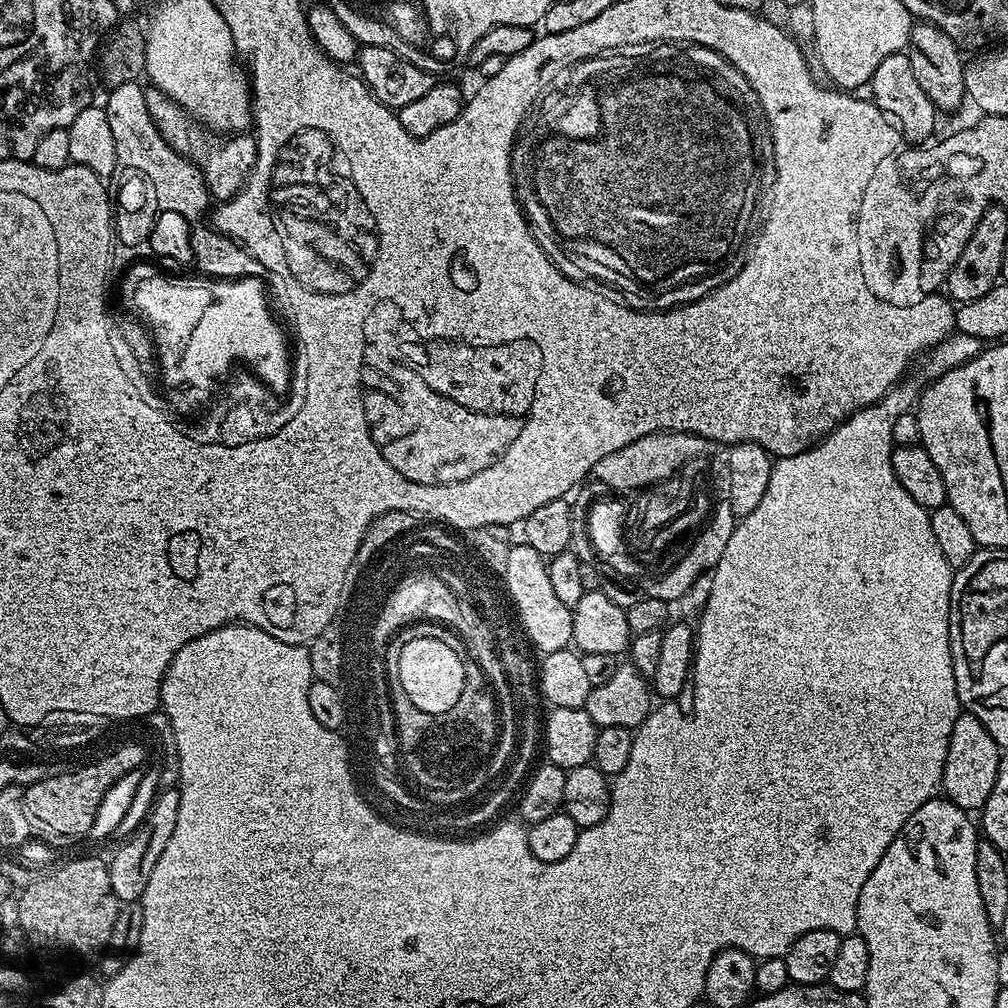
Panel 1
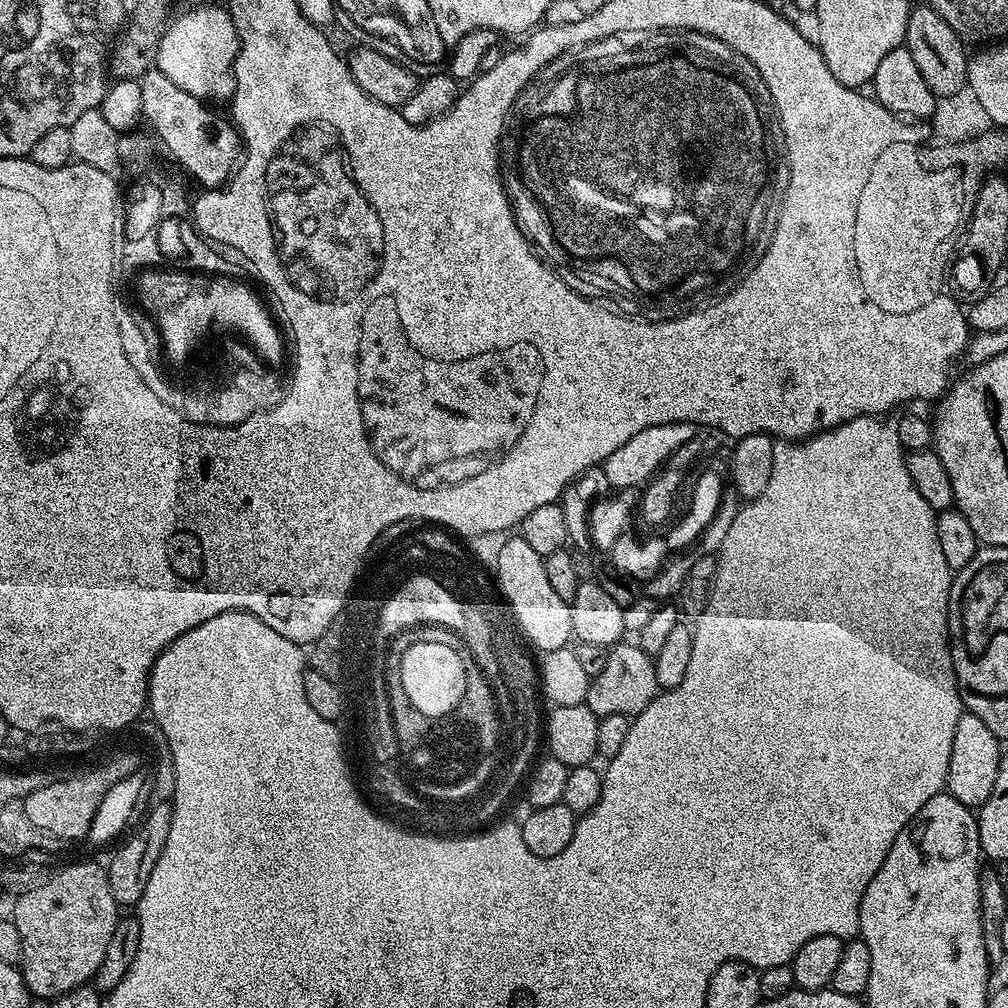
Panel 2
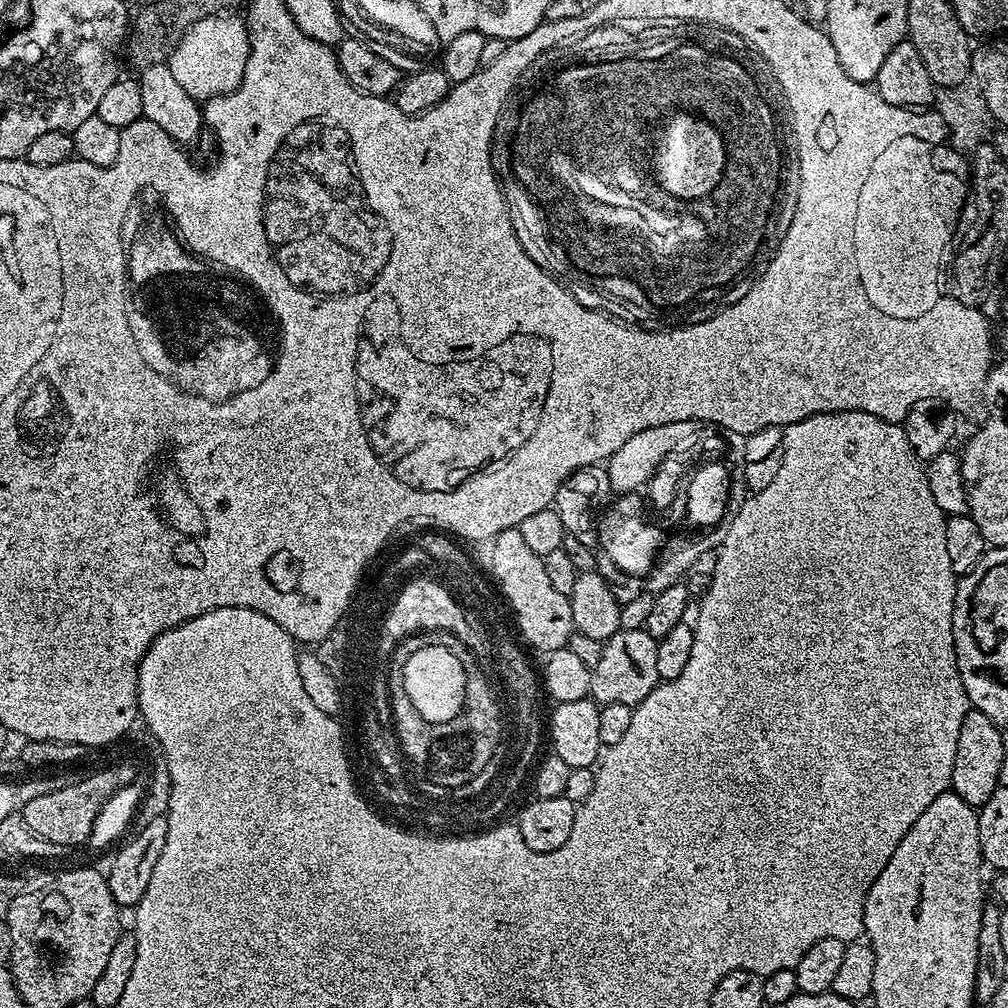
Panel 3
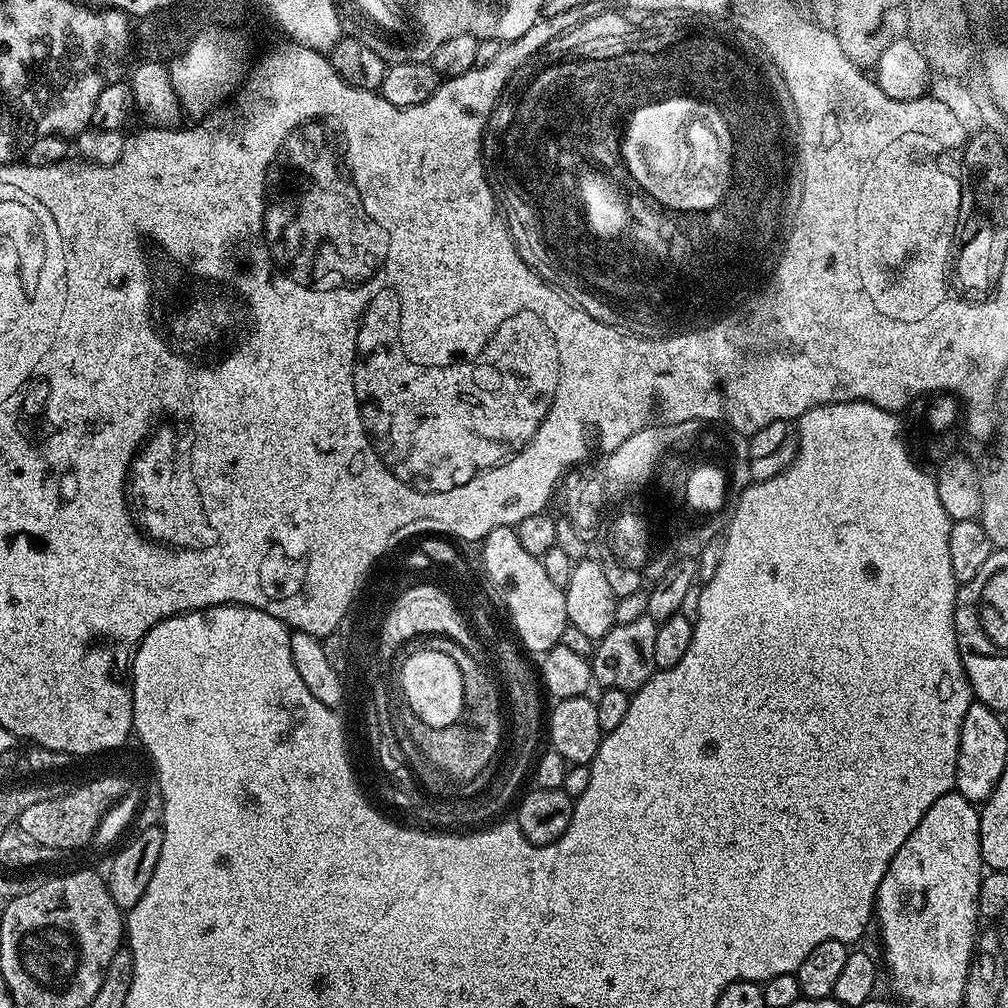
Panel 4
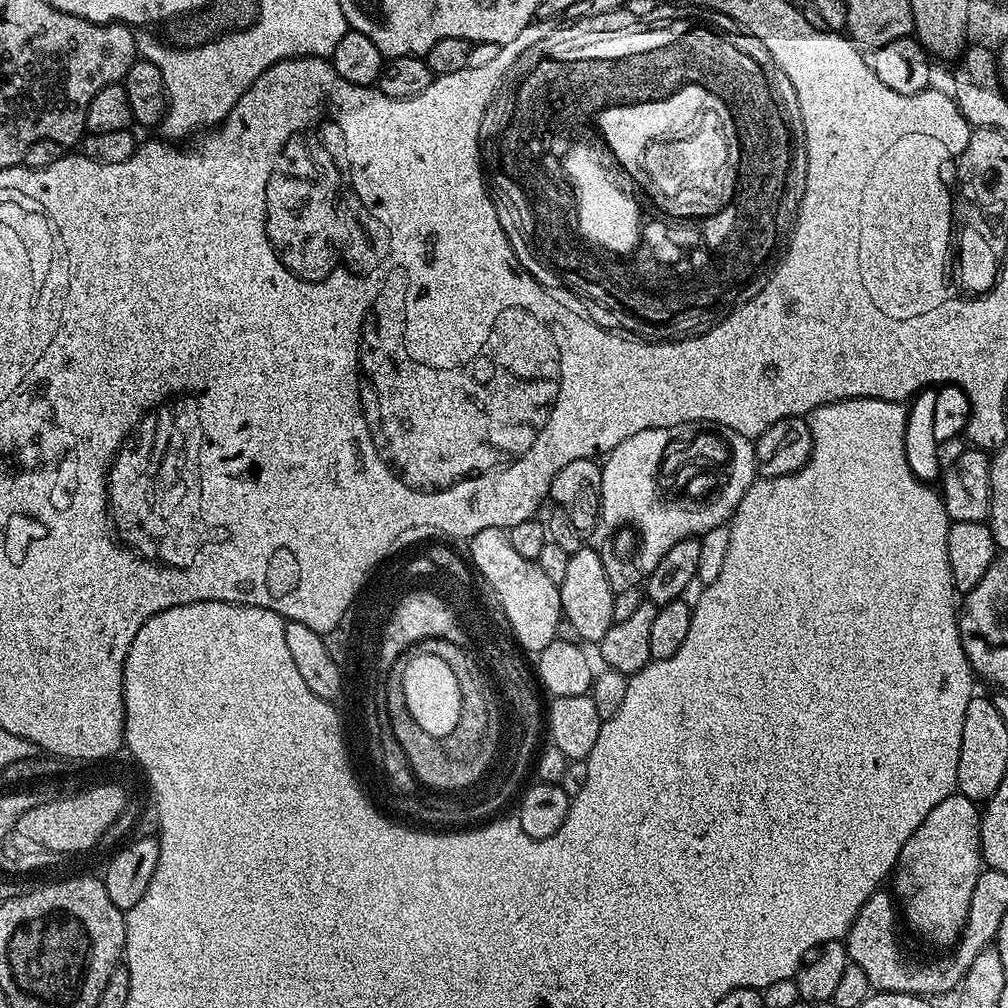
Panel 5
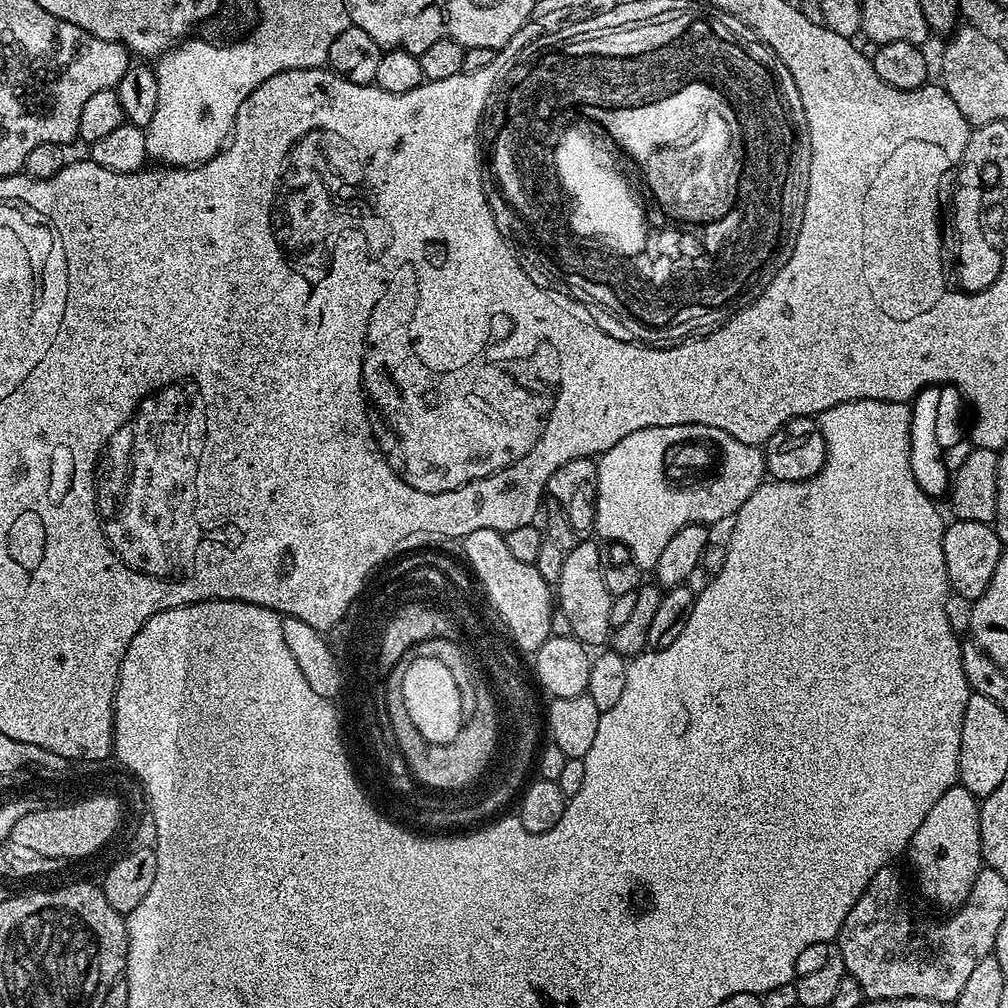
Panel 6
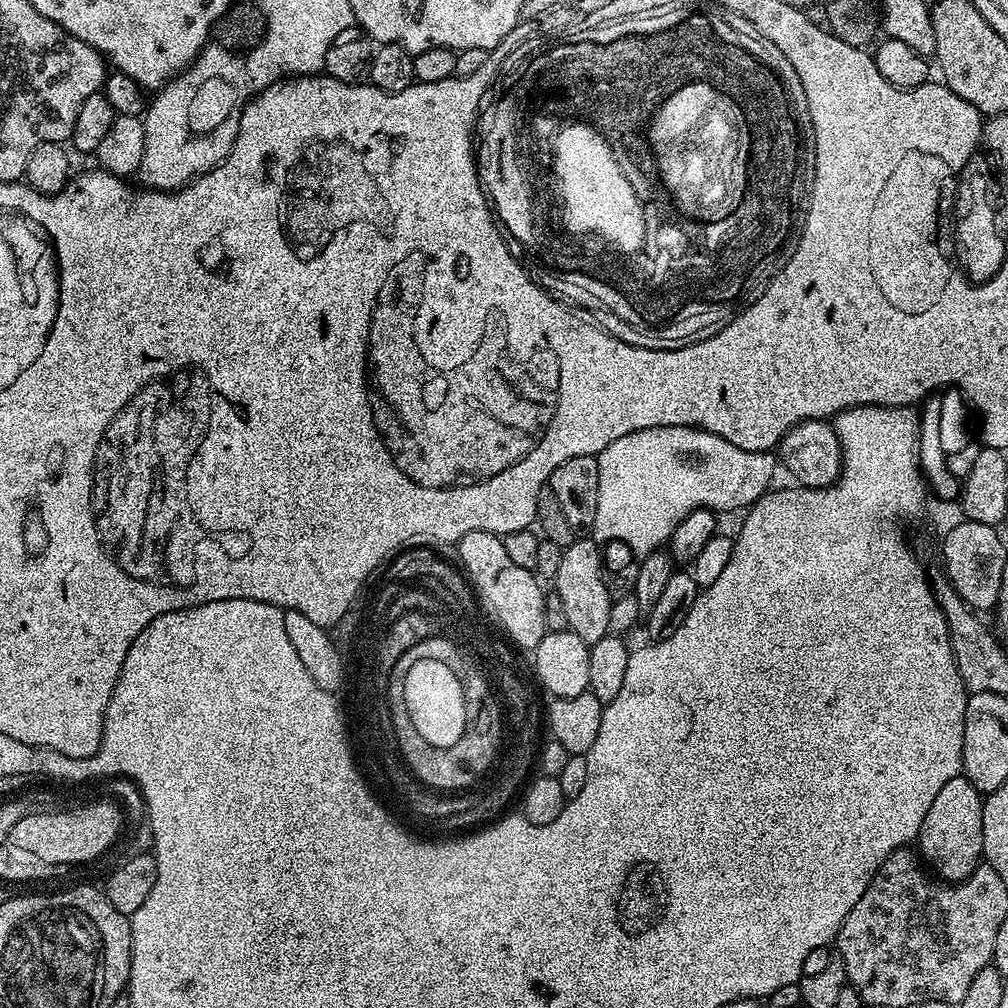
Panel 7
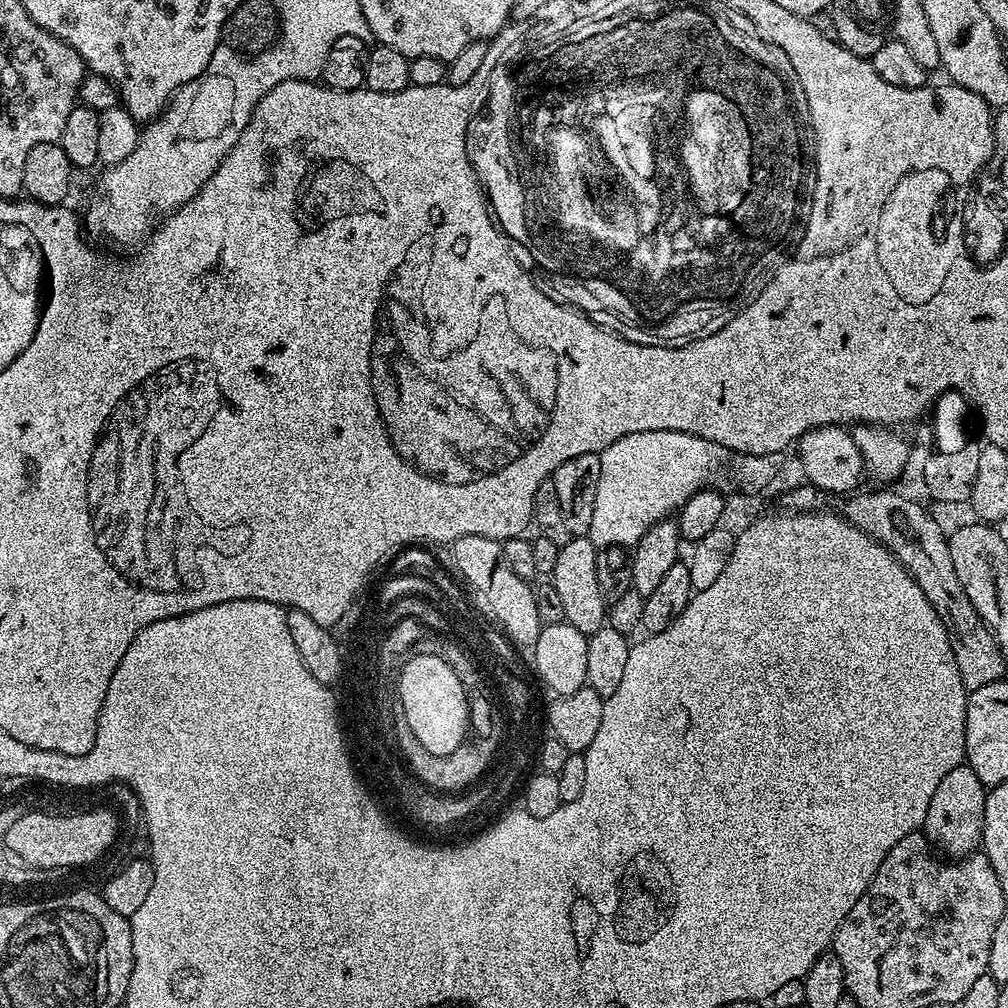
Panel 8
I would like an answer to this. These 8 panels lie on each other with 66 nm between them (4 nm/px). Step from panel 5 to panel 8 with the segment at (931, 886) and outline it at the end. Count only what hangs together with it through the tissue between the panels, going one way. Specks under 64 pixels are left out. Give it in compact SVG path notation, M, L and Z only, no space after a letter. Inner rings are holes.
M967 762L947 772L942 782L938 782L934 798L930 798L930 810L926 810L922 825L922 831L933 849L953 861L973 855L981 847L984 838L987 797L986 785L980 781L978 774L974 774L974 770L970 770Z

